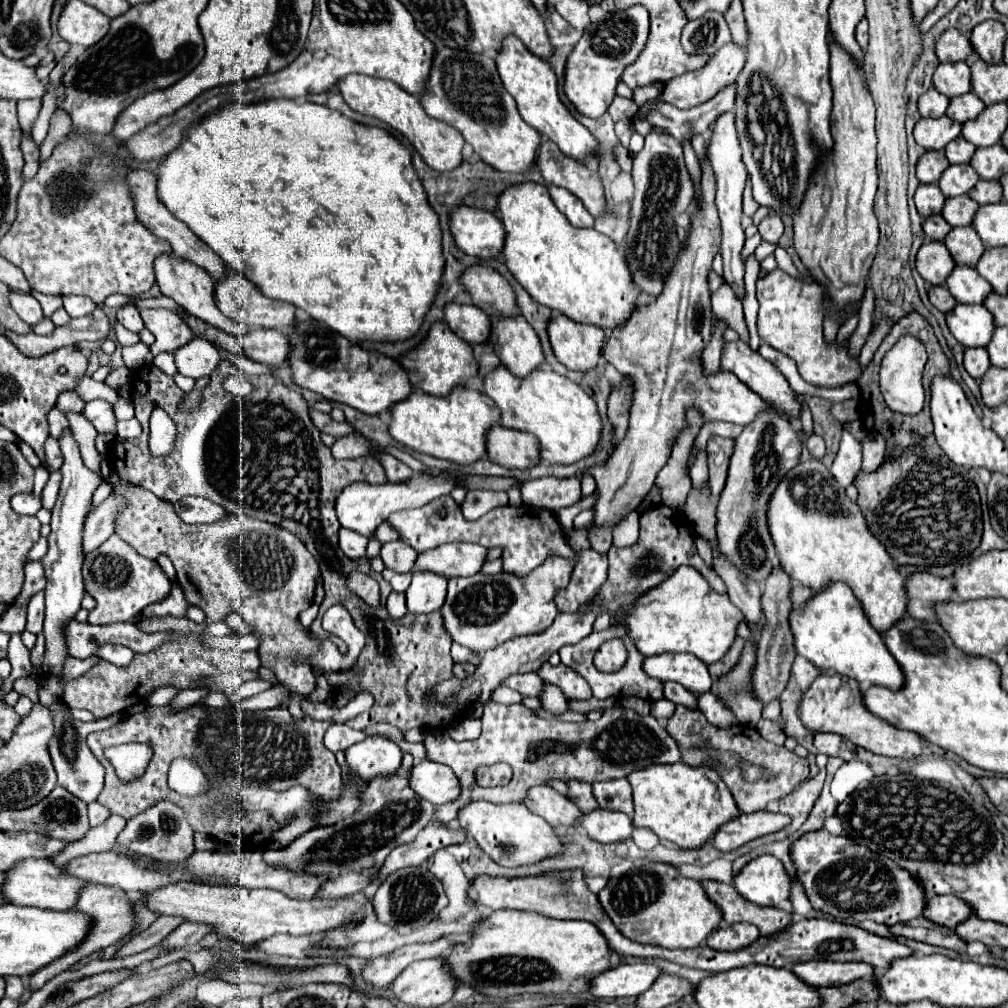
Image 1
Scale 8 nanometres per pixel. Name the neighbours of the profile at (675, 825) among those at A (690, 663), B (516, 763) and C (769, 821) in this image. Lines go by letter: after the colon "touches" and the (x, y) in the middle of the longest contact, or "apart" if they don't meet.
A: apart
B: touches (651, 764)
C: touches (724, 823)

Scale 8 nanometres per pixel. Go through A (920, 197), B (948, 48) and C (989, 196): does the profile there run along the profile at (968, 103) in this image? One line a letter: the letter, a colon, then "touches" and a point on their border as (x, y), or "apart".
A: apart
B: apart
C: apart

